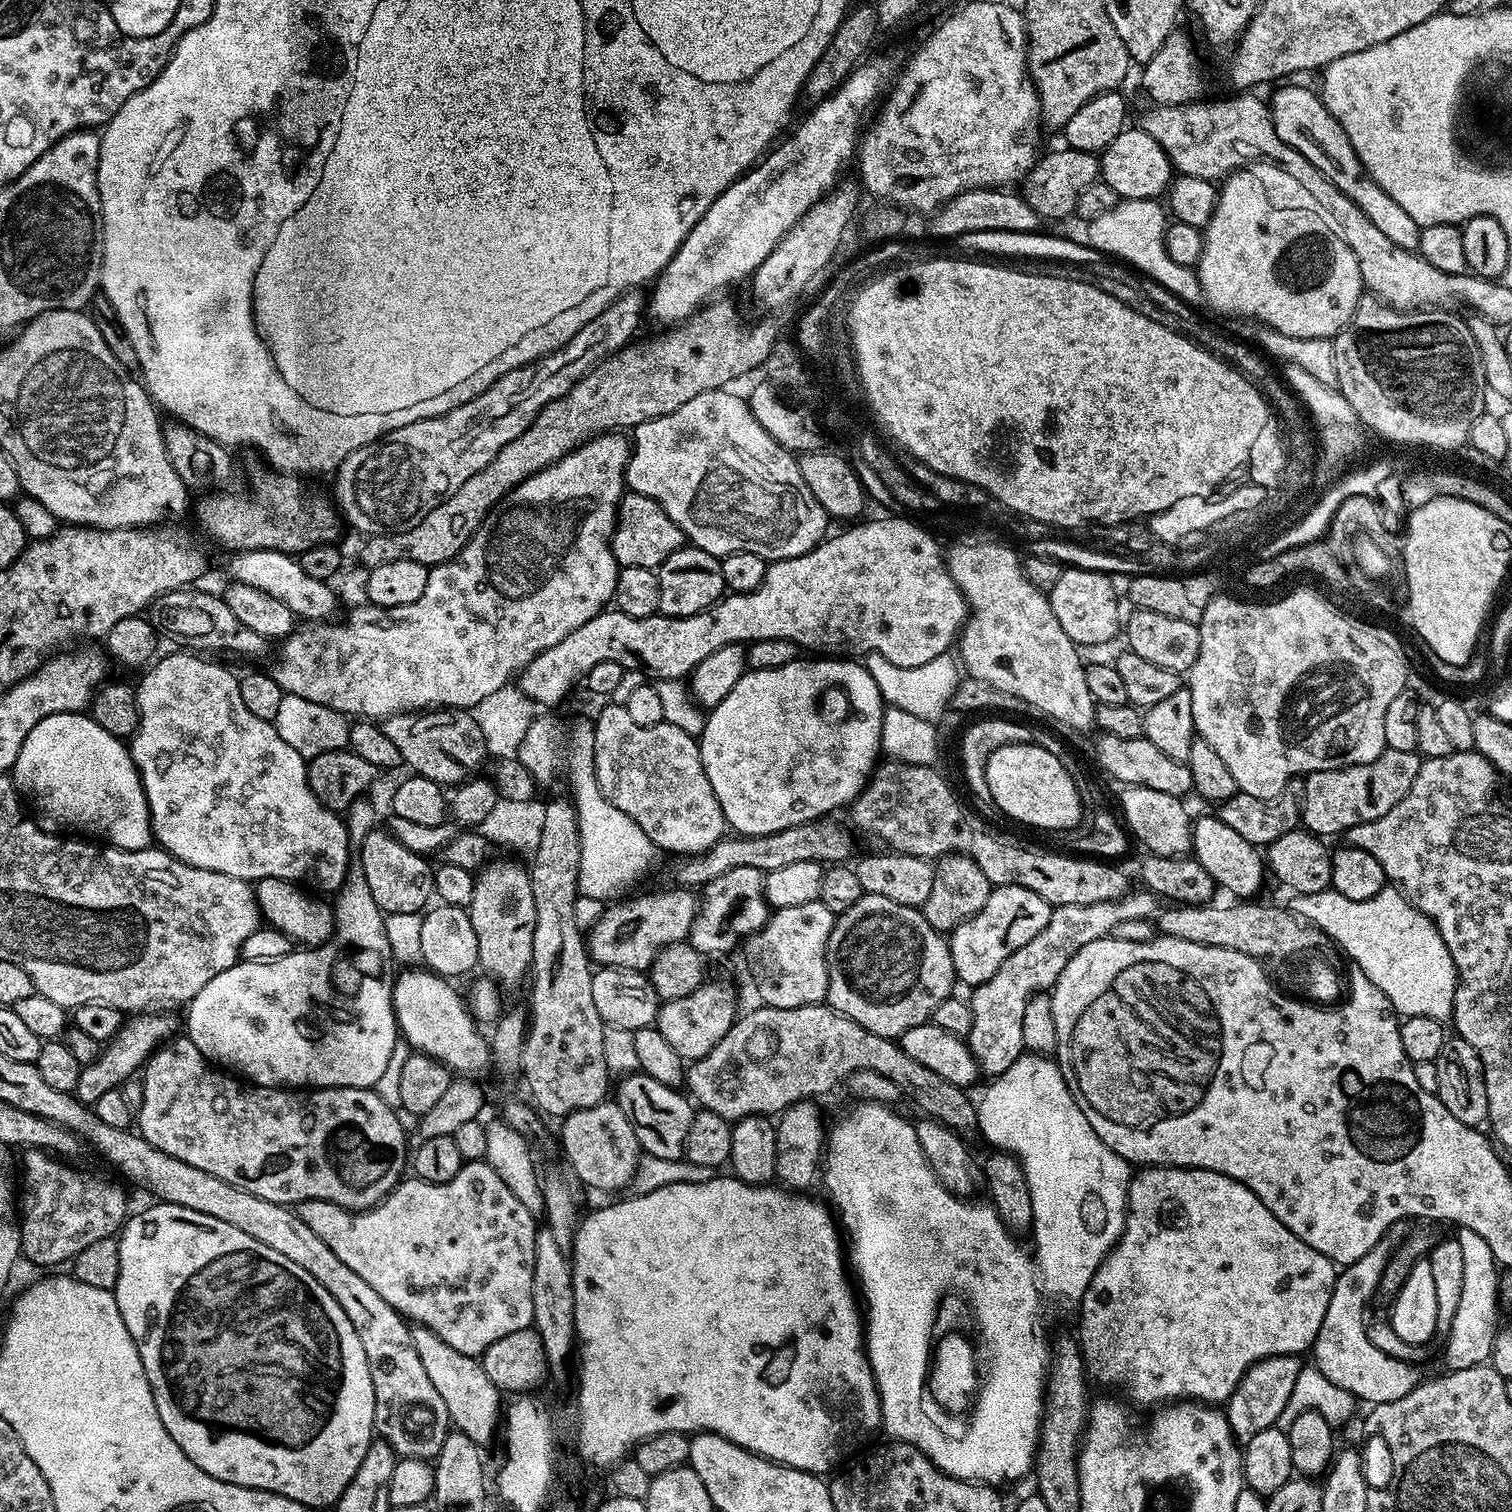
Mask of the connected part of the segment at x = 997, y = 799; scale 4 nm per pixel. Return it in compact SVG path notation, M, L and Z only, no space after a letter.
M1000 746L990 754L985 776L991 802L1020 824L1029 824L1032 828L1049 828L1052 832L1064 834L1081 823L1082 805L1072 773L1041 746Z

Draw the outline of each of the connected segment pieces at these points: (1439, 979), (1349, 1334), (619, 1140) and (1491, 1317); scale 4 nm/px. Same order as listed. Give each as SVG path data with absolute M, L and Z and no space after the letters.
M1386 886L1378 894L1374 894L1374 898L1366 898L1362 902L1354 902L1354 898L1342 898L1342 894L1334 891L1319 892L1318 894L1292 894L1287 897L1286 907L1288 911L1293 912L1296 916L1306 918L1306 922L1310 922L1314 926L1318 926L1318 930L1322 930L1332 940L1333 945L1337 949L1341 948L1346 955L1352 959L1351 963L1355 967L1362 970L1362 974L1366 974L1366 978L1370 978L1370 982L1374 982L1374 986L1378 986L1378 990L1382 990L1382 994L1386 994L1386 998L1392 1003L1392 1011L1405 1016L1421 1016L1422 1018L1434 1018L1441 1022L1448 1022L1452 1019L1452 1007L1454 1006L1454 994L1456 993L1456 967L1454 966L1454 958L1450 958L1450 950L1446 950L1446 942L1442 942L1442 934L1438 934L1435 922L1426 914L1422 914L1409 900L1400 893L1399 888L1395 886Z
M1405 1221L1395 1223L1387 1235L1362 1258L1345 1265L1337 1273L1326 1315L1322 1318L1322 1325L1310 1349L1310 1356L1314 1358L1313 1367L1336 1386L1341 1386L1363 1403L1370 1402L1369 1405L1372 1406L1404 1398L1410 1390L1417 1387L1422 1378L1413 1363L1408 1363L1391 1353L1386 1354L1374 1344L1366 1330L1364 1320L1364 1312L1370 1298L1379 1291L1389 1258L1392 1257L1396 1245L1409 1235L1408 1226Z
M606 1098L598 1106L574 1110L563 1117L561 1124L564 1124L560 1128L563 1159L577 1181L580 1179L586 1187L597 1188L600 1192L616 1192L631 1185L636 1167L640 1164L642 1149L634 1134L634 1126L630 1126L626 1114L622 1114L615 1102Z
M1464 1225L1455 1231L1454 1238L1460 1244L1463 1255L1463 1281L1452 1326L1443 1343L1445 1346L1441 1369L1447 1372L1476 1368L1487 1363L1491 1359L1493 1342L1496 1340L1499 1325L1498 1292L1501 1273L1493 1251L1477 1231L1470 1230Z

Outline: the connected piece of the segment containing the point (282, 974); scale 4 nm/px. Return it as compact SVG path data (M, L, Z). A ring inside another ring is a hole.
M359 866L349 867L344 875L344 885L334 896L334 935L324 944L304 946L286 954L277 964L262 962L237 962L230 970L222 970L218 978L210 978L202 990L187 1005L188 1029L186 1035L198 1046L204 1059L215 1062L221 1069L231 1070L253 1084L263 1084L265 1088L287 1086L293 1090L311 1090L313 1088L372 1088L378 1078L382 1078L382 1070L386 1070L386 1062L390 1062L390 1054L394 1051L394 1042L398 1038L396 1027L396 1011L392 1008L392 986L394 983L394 961L390 950L390 938L386 938L384 925L385 913L374 902L374 894L370 894L370 886L366 886L366 874L362 874Z

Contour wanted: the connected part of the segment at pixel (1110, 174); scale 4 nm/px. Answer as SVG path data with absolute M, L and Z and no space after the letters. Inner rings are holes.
M1139 126L1125 127L1118 138L1114 138L1114 142L1104 149L1099 161L1100 176L1108 183L1110 190L1126 200L1163 197L1174 179L1174 169L1166 150L1162 150L1162 146L1158 146L1158 142L1154 142L1154 138L1150 138L1150 134L1146 134Z

